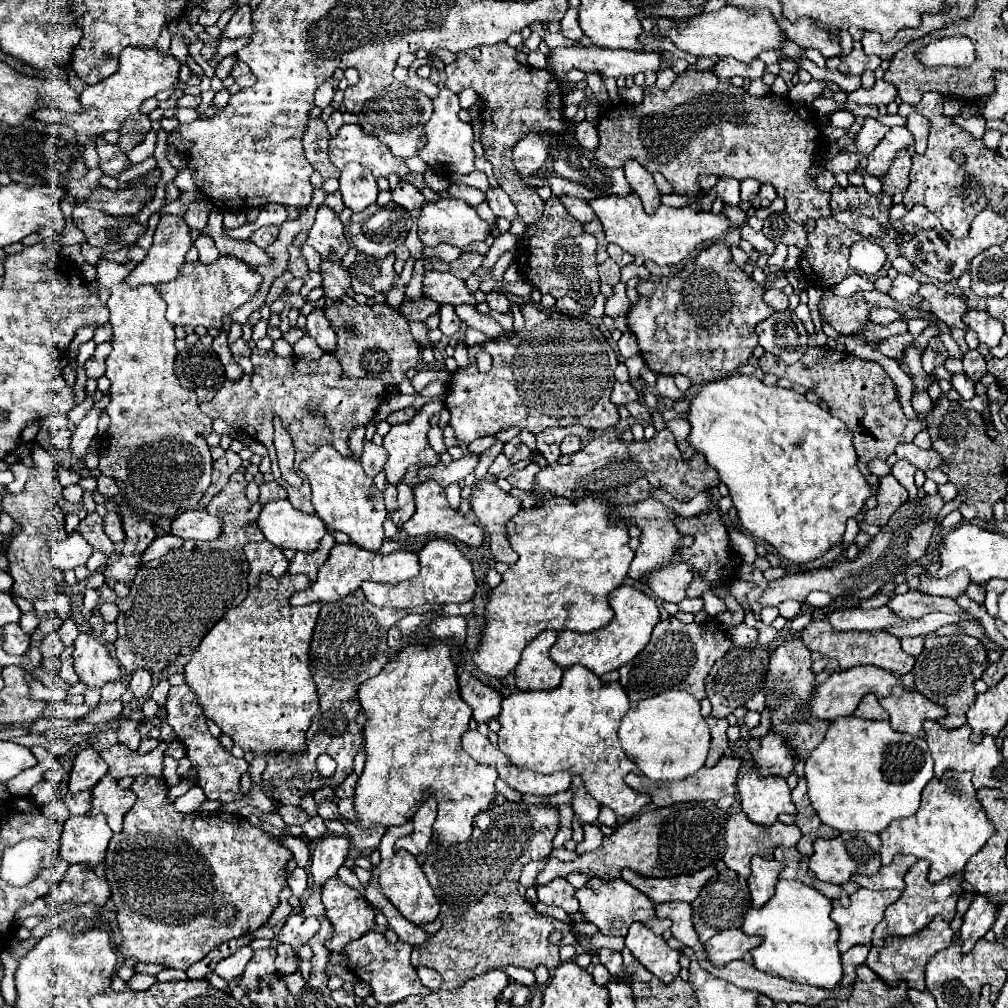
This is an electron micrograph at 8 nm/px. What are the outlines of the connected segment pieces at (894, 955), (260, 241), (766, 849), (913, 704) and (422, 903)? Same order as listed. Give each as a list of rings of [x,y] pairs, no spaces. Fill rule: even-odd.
[[[934,916],[934,920],[920,932],[912,934],[906,937],[888,936],[886,938],[886,946],[872,946],[870,948],[870,954],[866,958],[866,966],[872,968],[886,984],[898,984],[900,980],[908,982],[908,988],[914,988],[914,990],[926,990],[926,984],[924,984],[924,970],[926,970],[926,964],[928,960],[948,948],[952,942],[954,942],[954,930],[950,928],[948,922],[944,922],[940,916]]]
[[[262,226],[250,236],[250,242],[254,242],[260,248],[266,248],[276,240],[276,236],[278,236],[278,226]]]
[[[736,812],[726,822],[728,848],[726,848],[726,854],[724,854],[724,862],[730,870],[738,872],[742,878],[748,878],[750,876],[750,858],[754,854],[758,854],[762,858],[772,858],[774,848],[778,848],[778,846],[796,846],[800,836],[802,836],[802,832],[794,824],[788,826],[788,824],[782,824],[782,822],[776,822],[772,826],[758,826],[758,824],[750,822],[744,812]]]
[[[894,688],[890,698],[880,700],[882,708],[890,714],[890,726],[898,732],[908,732],[914,736],[924,736],[924,720],[940,720],[946,710],[930,700],[926,700],[916,690]]]
[[[408,820],[406,824],[402,826],[392,826],[386,830],[386,834],[382,836],[382,842],[380,842],[380,854],[382,854],[382,862],[378,866],[378,874],[380,874],[380,892],[388,898],[390,904],[394,904],[394,908],[412,924],[420,926],[424,922],[432,922],[436,920],[438,912],[440,912],[440,904],[420,868],[420,862],[416,856],[412,856],[410,852],[394,852],[394,842],[400,838],[400,836],[408,836],[412,832],[412,822]]]

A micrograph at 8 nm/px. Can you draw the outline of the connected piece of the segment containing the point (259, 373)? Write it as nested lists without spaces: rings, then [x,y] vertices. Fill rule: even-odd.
[[[254,348],[252,364],[252,376],[242,376],[238,382],[224,382],[224,386],[216,392],[216,396],[210,402],[200,404],[200,410],[212,418],[222,418],[232,430],[244,432],[256,442],[264,444],[270,452],[272,474],[278,484],[284,480],[280,478],[273,444],[274,416],[280,416],[284,428],[290,432],[294,440],[296,464],[312,456],[322,444],[330,444],[342,456],[352,458],[348,446],[350,432],[358,426],[366,428],[370,424],[372,416],[376,414],[376,408],[380,406],[380,394],[382,402],[386,400],[386,386],[382,384],[382,380],[346,378],[334,354],[324,354],[322,358],[308,362],[296,356],[280,358],[272,350],[266,352]]]

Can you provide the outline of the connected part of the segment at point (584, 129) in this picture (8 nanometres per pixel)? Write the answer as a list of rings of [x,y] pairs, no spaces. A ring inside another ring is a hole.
[[[584,120],[584,122],[580,122],[576,126],[574,134],[576,134],[576,140],[578,140],[578,144],[582,148],[586,148],[586,150],[596,150],[598,148],[600,138],[598,138],[598,132],[596,132],[596,126],[594,124],[590,124],[590,122]]]

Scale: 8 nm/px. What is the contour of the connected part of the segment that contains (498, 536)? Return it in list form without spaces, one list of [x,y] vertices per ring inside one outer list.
[[[482,480],[472,490],[470,506],[480,526],[490,534],[490,550],[494,558],[506,564],[514,564],[518,554],[510,548],[504,526],[506,520],[522,508],[522,502],[516,496],[504,492],[494,480]]]

